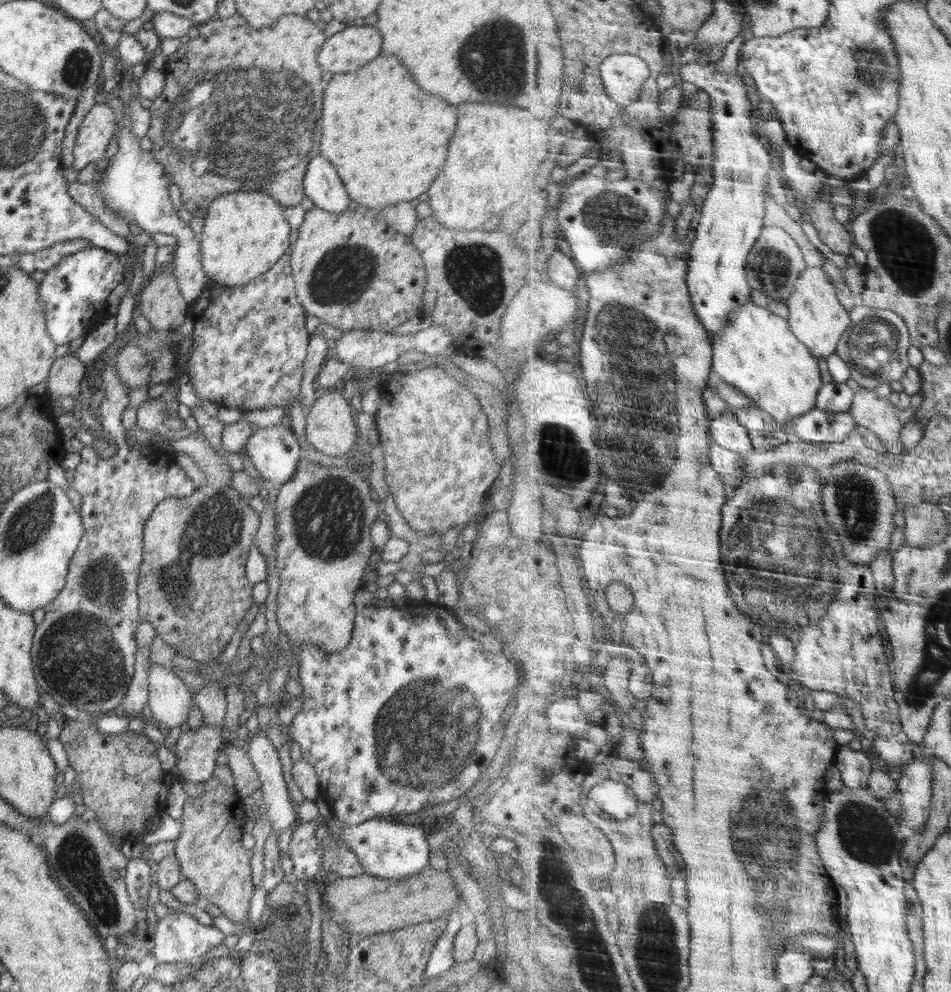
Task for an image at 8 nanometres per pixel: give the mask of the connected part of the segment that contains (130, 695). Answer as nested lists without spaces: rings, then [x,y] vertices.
[[[150,646],[136,649],[134,674],[127,694],[120,705],[120,712],[140,713],[149,702],[148,671],[150,668]]]

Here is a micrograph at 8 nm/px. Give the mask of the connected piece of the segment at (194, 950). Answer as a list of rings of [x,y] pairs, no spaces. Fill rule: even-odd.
[[[172,908],[165,917],[158,919],[156,927],[151,929],[148,935],[148,940],[154,941],[151,955],[159,963],[177,962],[192,965],[194,968],[204,968],[204,962],[212,963],[214,958],[209,958],[207,954],[224,939],[216,927],[200,924],[195,917]]]

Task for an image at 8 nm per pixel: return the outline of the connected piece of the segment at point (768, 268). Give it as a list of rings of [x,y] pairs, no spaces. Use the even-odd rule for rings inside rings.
[[[765,226],[763,235],[749,256],[747,273],[751,287],[768,293],[777,301],[788,301],[796,290],[798,279],[809,267],[803,248],[790,232],[782,226]]]

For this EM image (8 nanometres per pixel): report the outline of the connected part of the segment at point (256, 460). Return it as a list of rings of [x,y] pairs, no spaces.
[[[288,422],[256,429],[246,441],[250,462],[265,483],[283,485],[296,470],[300,458],[300,444]]]

